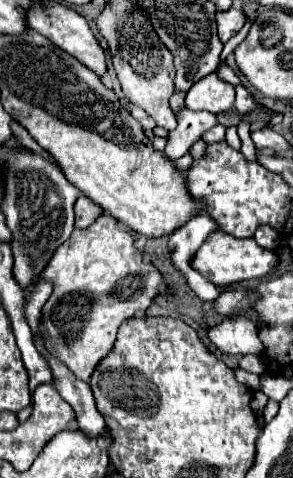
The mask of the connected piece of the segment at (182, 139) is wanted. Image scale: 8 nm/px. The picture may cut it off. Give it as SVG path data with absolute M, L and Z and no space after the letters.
M182 110L178 116L178 126L168 134L168 141L164 154L170 160L178 160L184 154L190 152L192 144L202 138L206 130L216 126L218 120L210 112L192 112L192 110Z

